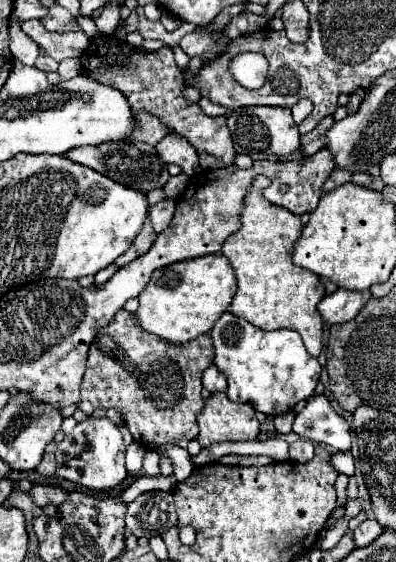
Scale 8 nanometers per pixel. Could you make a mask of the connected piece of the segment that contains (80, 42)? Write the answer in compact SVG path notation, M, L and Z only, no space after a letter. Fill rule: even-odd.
M26 20L22 22L22 30L38 42L48 56L52 56L56 62L62 62L70 56L80 58L84 50L88 48L90 38L80 30L80 32L48 32L40 20Z

